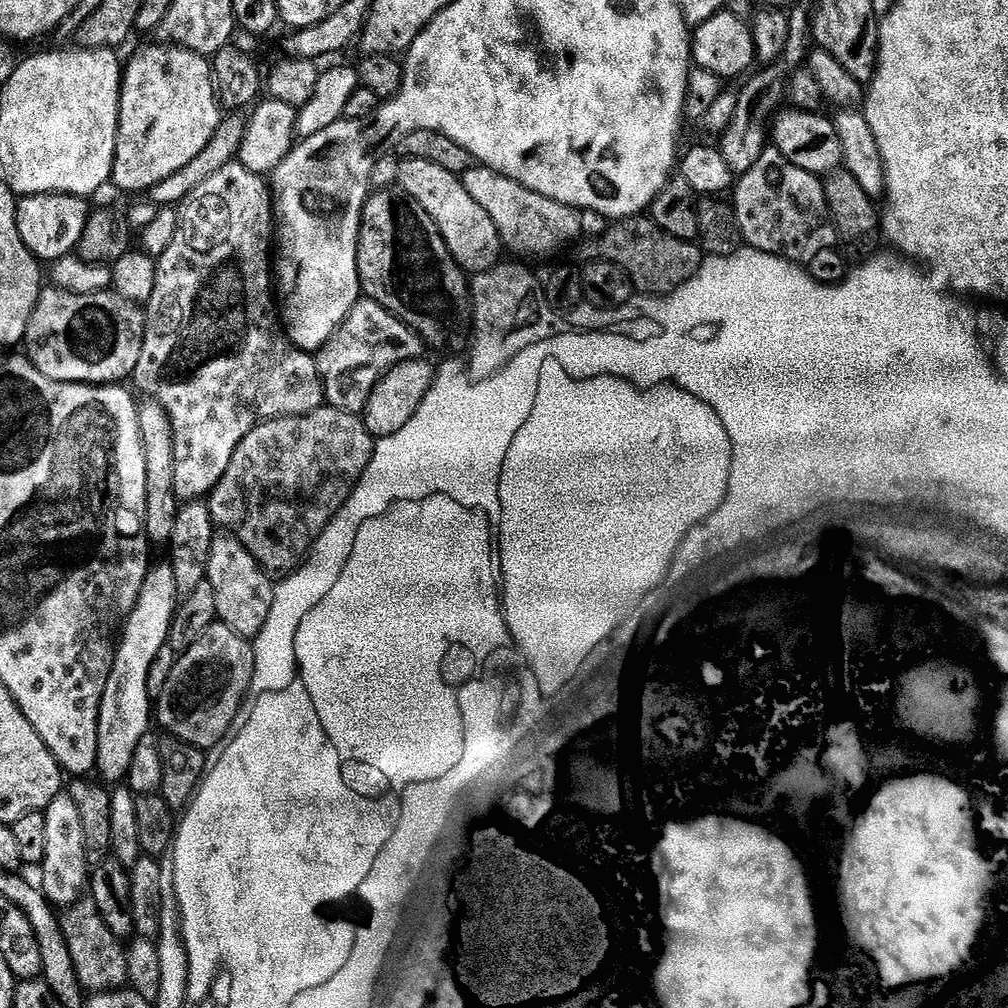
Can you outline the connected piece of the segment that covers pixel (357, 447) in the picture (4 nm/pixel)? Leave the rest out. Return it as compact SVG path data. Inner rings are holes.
M323 406L305 416L265 420L242 438L240 445L234 450L225 476L207 497L206 503L213 525L227 535L234 536L269 576L291 577L307 561L309 552L315 547L328 523L352 497L352 491L359 484L370 462L373 447L374 437L366 430L363 419L357 413L342 408ZM302 430L312 430L312 448L302 448Z

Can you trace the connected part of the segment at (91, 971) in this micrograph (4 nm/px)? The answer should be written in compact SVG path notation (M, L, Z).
M84 898L76 902L61 919L61 932L69 948L75 979L92 994L117 991L127 985L127 955L119 939L110 931L98 914L97 907L91 899Z

